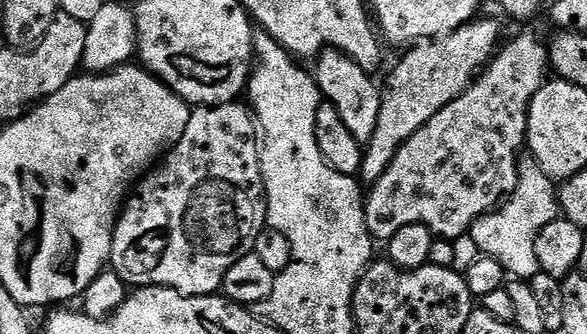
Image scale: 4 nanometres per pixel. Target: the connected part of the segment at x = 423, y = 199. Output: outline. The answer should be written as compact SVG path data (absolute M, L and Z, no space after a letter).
M524 32L506 44L461 96L454 98L450 106L438 110L422 130L401 146L388 169L371 185L372 193L367 193L364 213L373 241L387 242L402 230L402 226L421 224L429 228L433 237L453 242L471 233L472 224L478 218L487 212L495 212L505 197L515 192L518 183L516 155L520 148L522 152L528 135L528 103L546 83L550 65L548 44L532 32Z

